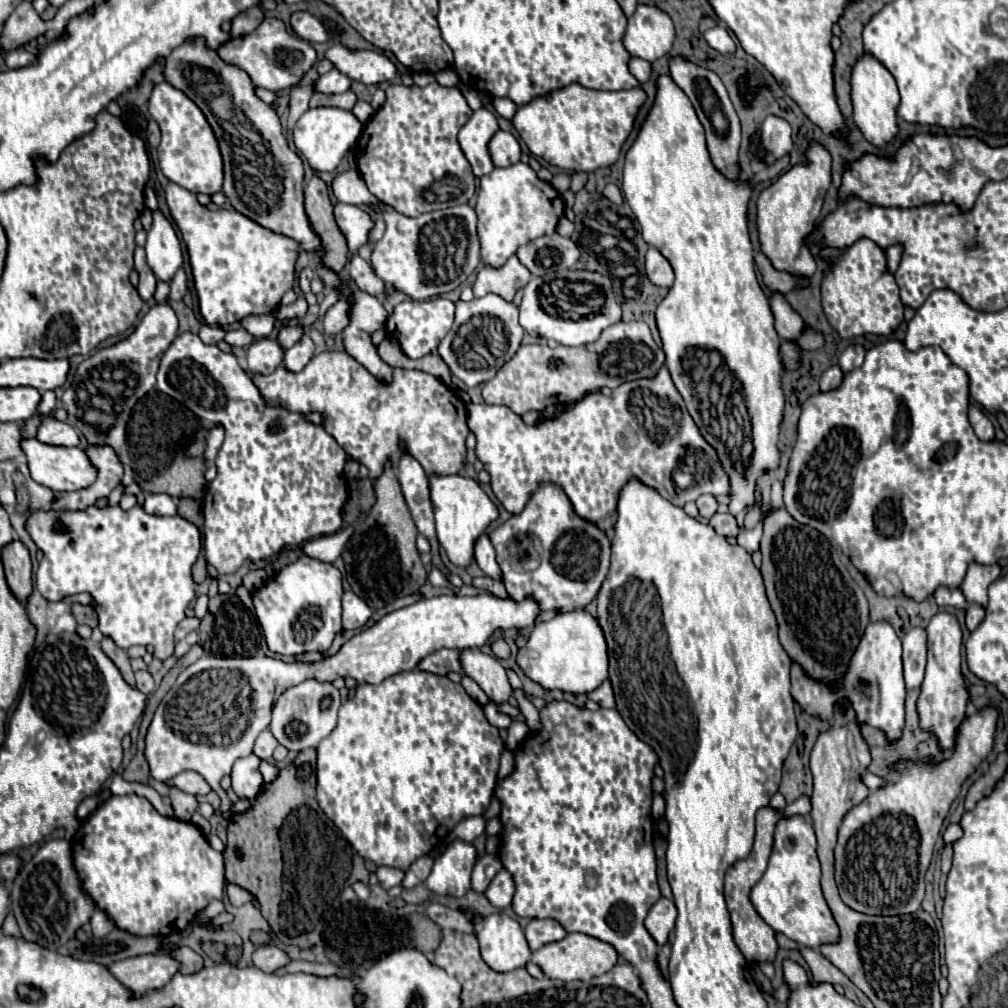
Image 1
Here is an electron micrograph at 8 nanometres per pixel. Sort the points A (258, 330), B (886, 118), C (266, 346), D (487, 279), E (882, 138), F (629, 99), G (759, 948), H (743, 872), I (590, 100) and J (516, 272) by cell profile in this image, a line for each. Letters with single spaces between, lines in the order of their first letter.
A
B E
C
D J
F I
G H

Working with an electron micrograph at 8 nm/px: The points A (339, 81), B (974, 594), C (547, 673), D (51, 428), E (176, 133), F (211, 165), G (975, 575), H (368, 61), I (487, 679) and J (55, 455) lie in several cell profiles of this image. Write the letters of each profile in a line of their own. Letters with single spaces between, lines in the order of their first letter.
A
B G
C
D
E F
H
I
J

